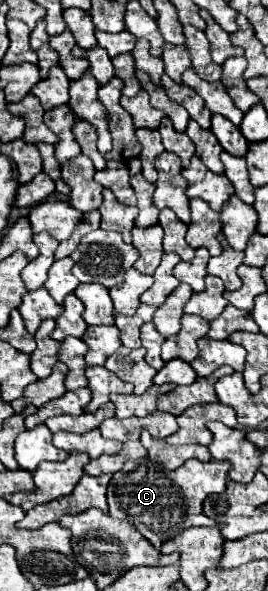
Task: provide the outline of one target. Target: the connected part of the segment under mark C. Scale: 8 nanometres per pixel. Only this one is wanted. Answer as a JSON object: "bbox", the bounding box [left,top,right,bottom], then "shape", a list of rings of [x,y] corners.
{"bbox":[108,458,228,548],"shape":[[[144,458],[140,462],[126,462],[124,468],[112,474],[108,484],[108,510],[112,518],[132,522],[144,538],[152,542],[154,548],[160,548],[162,542],[174,538],[180,530],[192,526],[216,526],[212,518],[204,516],[202,504],[208,494],[226,490],[228,482],[228,462],[200,462],[188,460],[176,470],[166,470],[164,466]]]}

